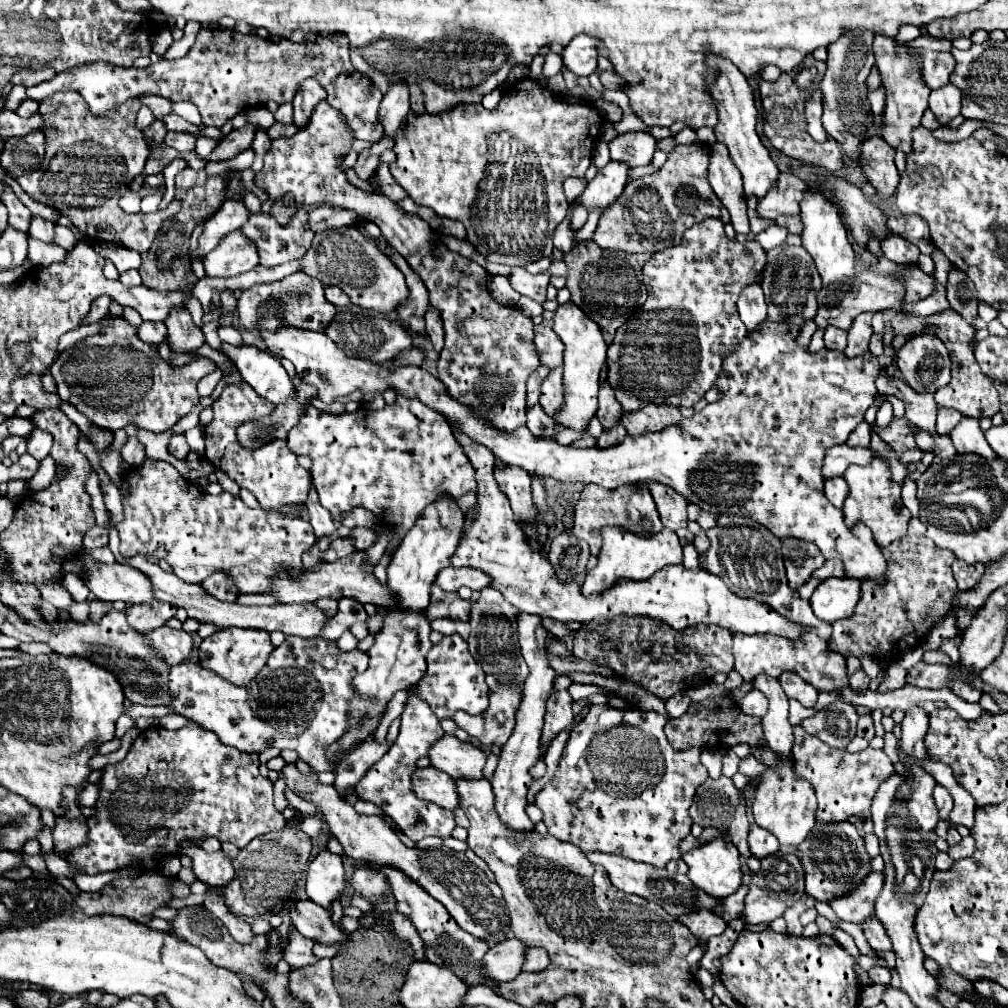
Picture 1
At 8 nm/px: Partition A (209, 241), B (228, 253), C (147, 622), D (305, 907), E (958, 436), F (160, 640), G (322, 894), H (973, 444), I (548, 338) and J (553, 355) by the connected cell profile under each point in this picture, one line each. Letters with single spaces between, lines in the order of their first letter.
A
B
C
D
E H
F
G
I J

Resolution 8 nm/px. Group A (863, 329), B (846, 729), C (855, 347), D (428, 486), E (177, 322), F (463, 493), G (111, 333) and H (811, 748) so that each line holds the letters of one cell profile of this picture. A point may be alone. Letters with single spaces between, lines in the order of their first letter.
A C
B
D F
E
G
H

